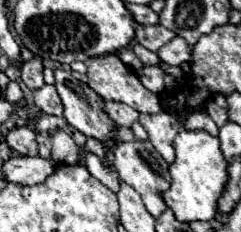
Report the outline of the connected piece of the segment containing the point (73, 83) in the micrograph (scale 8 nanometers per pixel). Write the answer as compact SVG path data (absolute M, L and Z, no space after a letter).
M54 69L54 75L56 75L56 83L54 83L54 85L56 85L56 89L58 89L58 95L60 95L62 103L64 103L64 119L68 121L70 127L74 127L74 129L80 131L82 135L94 137L94 139L102 141L102 143L108 147L108 151L106 151L106 155L102 157L102 161L104 161L106 167L114 167L112 155L114 155L114 149L116 149L114 137L116 137L118 127L116 127L116 123L110 119L110 115L106 113L102 97L100 97L94 89L90 89L86 83L74 79L74 77L72 77L68 71L64 71L64 69Z

